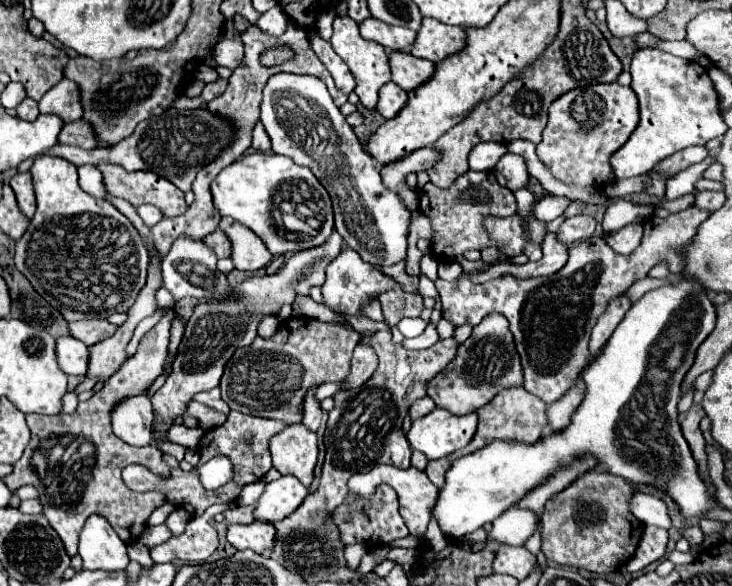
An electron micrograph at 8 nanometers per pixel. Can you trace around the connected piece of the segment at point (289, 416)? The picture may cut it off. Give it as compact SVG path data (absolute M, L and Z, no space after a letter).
M292 318L284 322L270 340L258 336L252 346L236 350L220 380L222 400L230 410L248 416L282 420L286 424L302 422L302 404L308 390L324 382L342 380L350 370L350 358L358 340L360 334L344 324Z

